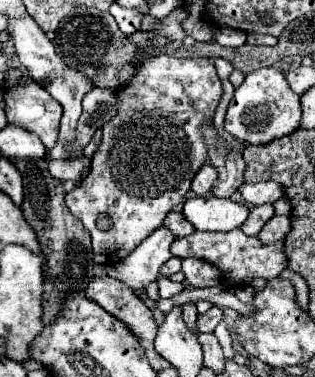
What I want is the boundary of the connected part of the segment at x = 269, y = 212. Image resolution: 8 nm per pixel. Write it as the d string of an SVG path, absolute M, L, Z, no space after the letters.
M273 204L253 206L253 208L251 208L251 214L249 214L249 218L243 222L241 230L243 230L245 234L255 236L271 216L275 216L275 208L273 208Z

